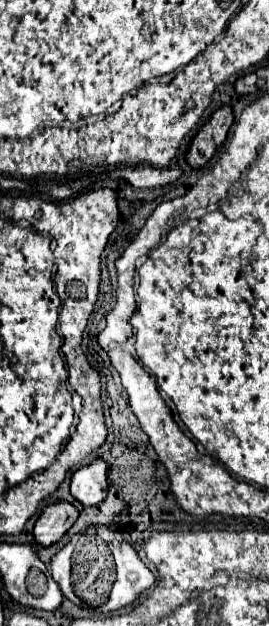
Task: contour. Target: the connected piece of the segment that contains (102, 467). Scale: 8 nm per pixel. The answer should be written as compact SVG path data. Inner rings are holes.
M97 458L95 462L75 470L71 478L71 494L85 506L97 506L107 496L107 462Z

